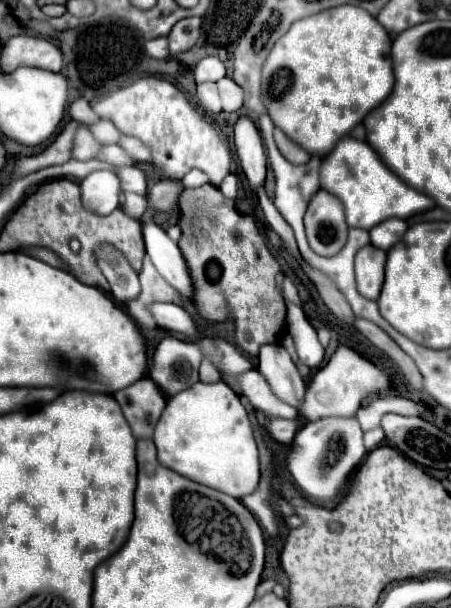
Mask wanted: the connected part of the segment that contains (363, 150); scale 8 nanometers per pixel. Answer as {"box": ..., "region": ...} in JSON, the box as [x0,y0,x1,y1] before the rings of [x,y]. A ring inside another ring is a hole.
{"box":[320,136,434,230],"region":[[[344,136],[338,140],[336,148],[320,164],[320,188],[336,196],[346,214],[346,224],[350,228],[370,230],[388,218],[410,218],[418,212],[434,208],[432,200],[414,188],[408,188],[396,174],[384,168],[384,162],[368,148],[366,142]]]}

